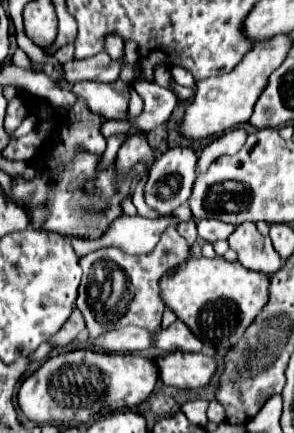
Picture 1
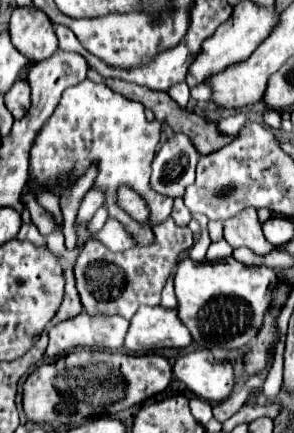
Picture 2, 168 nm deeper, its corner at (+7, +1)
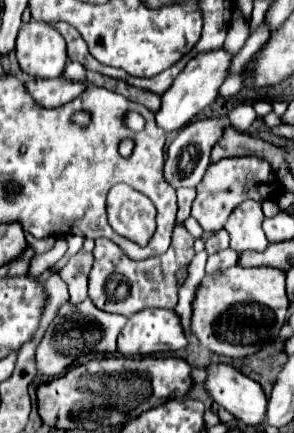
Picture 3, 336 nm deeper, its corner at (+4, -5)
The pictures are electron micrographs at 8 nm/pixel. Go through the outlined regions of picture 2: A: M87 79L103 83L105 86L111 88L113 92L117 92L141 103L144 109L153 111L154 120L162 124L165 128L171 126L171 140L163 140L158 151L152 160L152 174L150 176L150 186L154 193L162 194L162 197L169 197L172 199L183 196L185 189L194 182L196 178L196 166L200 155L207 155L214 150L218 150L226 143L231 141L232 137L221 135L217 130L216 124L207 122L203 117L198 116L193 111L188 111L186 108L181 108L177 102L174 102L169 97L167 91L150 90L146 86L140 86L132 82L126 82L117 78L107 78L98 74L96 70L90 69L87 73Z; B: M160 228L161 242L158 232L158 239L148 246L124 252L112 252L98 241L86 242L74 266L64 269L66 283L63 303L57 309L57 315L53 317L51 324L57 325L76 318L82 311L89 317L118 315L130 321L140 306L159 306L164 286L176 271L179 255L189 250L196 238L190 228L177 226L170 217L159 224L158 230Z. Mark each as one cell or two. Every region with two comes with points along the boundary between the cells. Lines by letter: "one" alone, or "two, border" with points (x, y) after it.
A: two, border (171, 134), (174, 132), (183, 133), (189, 138), (189, 141), (199, 155)
B: two, border (72, 266), (74, 285), (84, 310)

